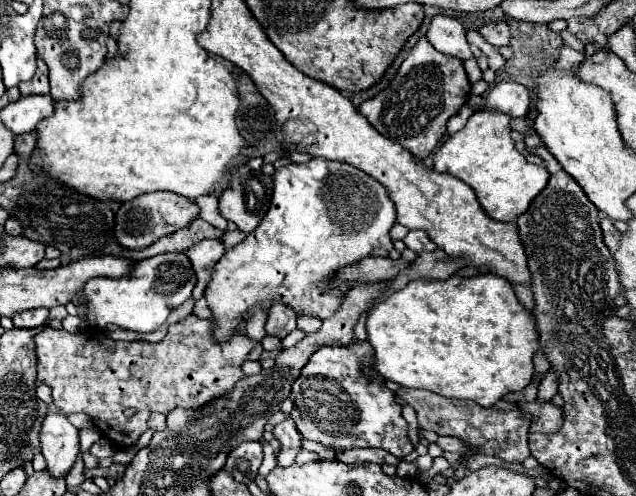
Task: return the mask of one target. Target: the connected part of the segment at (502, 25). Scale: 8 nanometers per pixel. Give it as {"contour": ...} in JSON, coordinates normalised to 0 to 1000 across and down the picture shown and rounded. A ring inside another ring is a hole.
{"contour":[[[775,42],[775,46],[766,46],[753,58],[753,67],[775,91],[775,95],[788,95],[788,91],[797,91],[800,87],[800,50],[794,42]]]}

